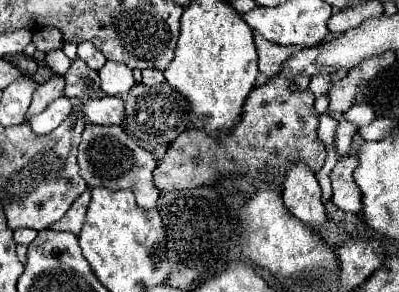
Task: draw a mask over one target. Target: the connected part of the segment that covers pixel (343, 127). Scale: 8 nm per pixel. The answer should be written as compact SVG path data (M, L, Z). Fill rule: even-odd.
M338 119L336 147L338 147L340 157L346 157L346 155L348 155L348 147L350 147L350 141L352 141L352 137L354 137L356 131L358 131L358 125L354 125L354 123L348 121L348 119Z

